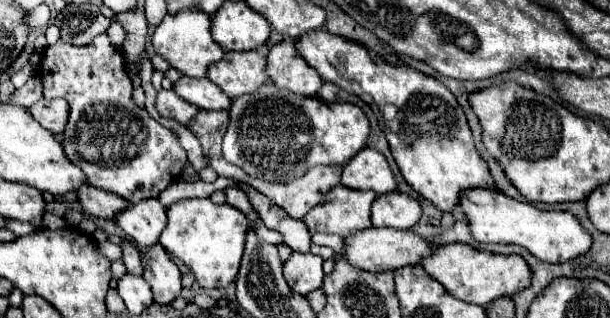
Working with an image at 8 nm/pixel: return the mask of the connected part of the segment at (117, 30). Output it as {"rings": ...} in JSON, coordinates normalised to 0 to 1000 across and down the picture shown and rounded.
{"rings":[[[185,66],[175,97],[175,110],[182,129],[182,135],[197,151],[207,119],[207,101],[202,85],[192,69]]]}

